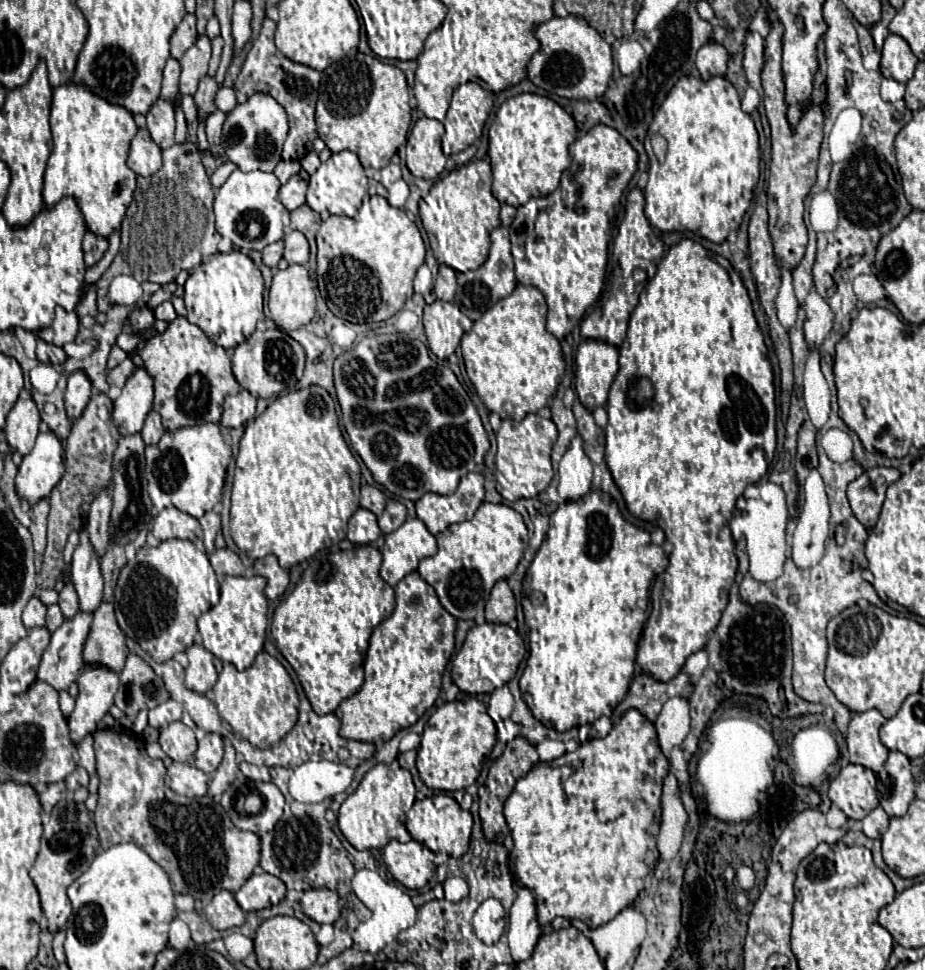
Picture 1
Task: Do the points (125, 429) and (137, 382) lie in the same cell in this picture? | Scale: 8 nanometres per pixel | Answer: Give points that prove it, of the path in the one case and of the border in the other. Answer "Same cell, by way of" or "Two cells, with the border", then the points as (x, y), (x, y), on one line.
Same cell, by way of (132, 404)

